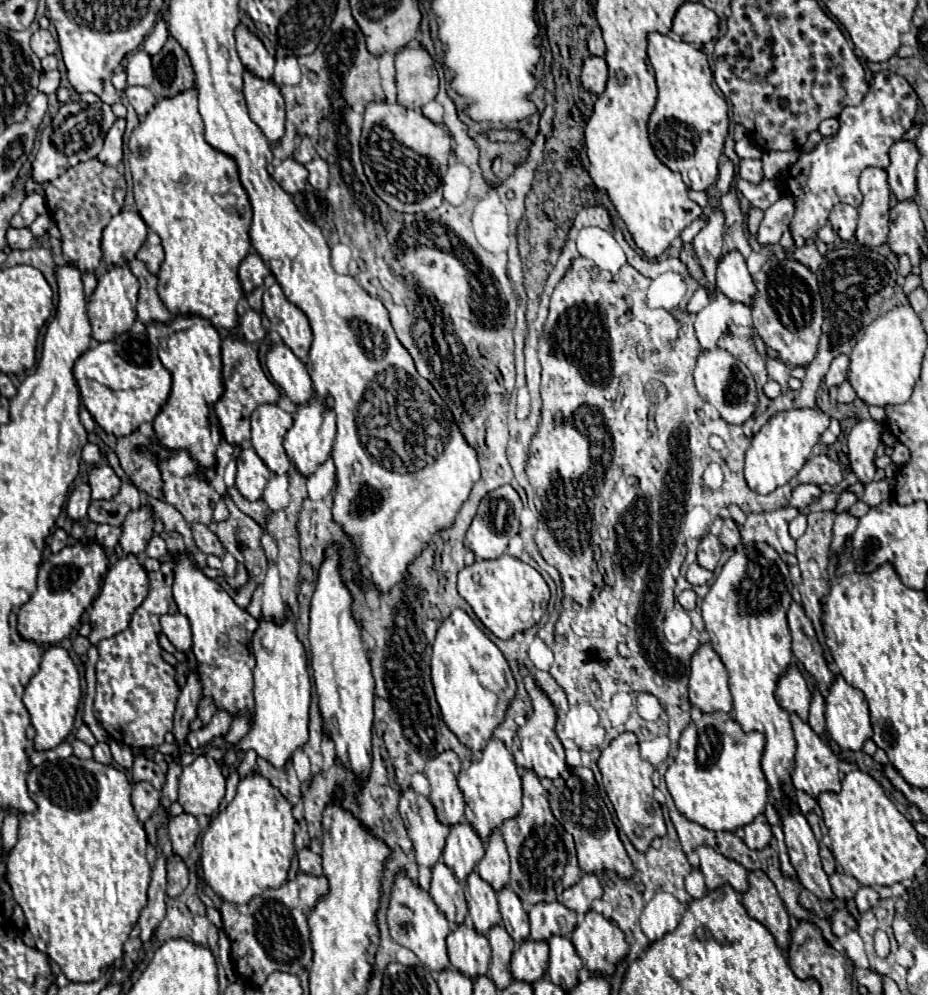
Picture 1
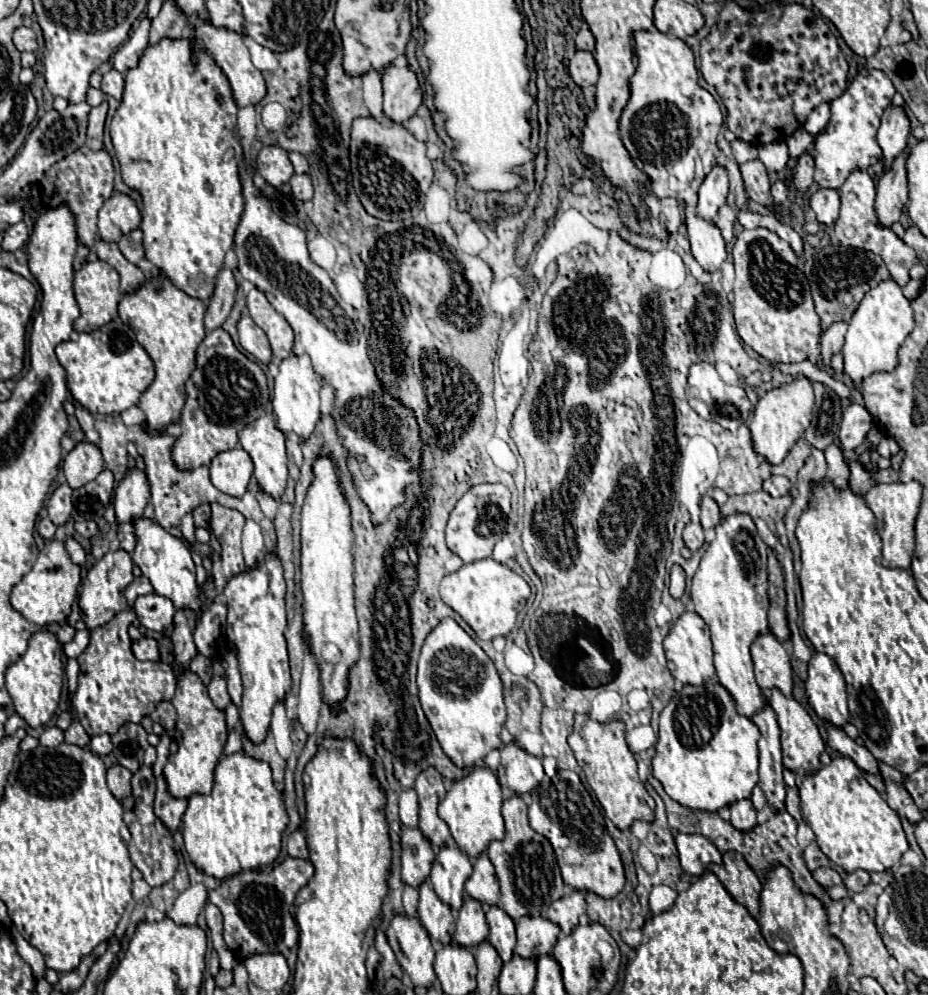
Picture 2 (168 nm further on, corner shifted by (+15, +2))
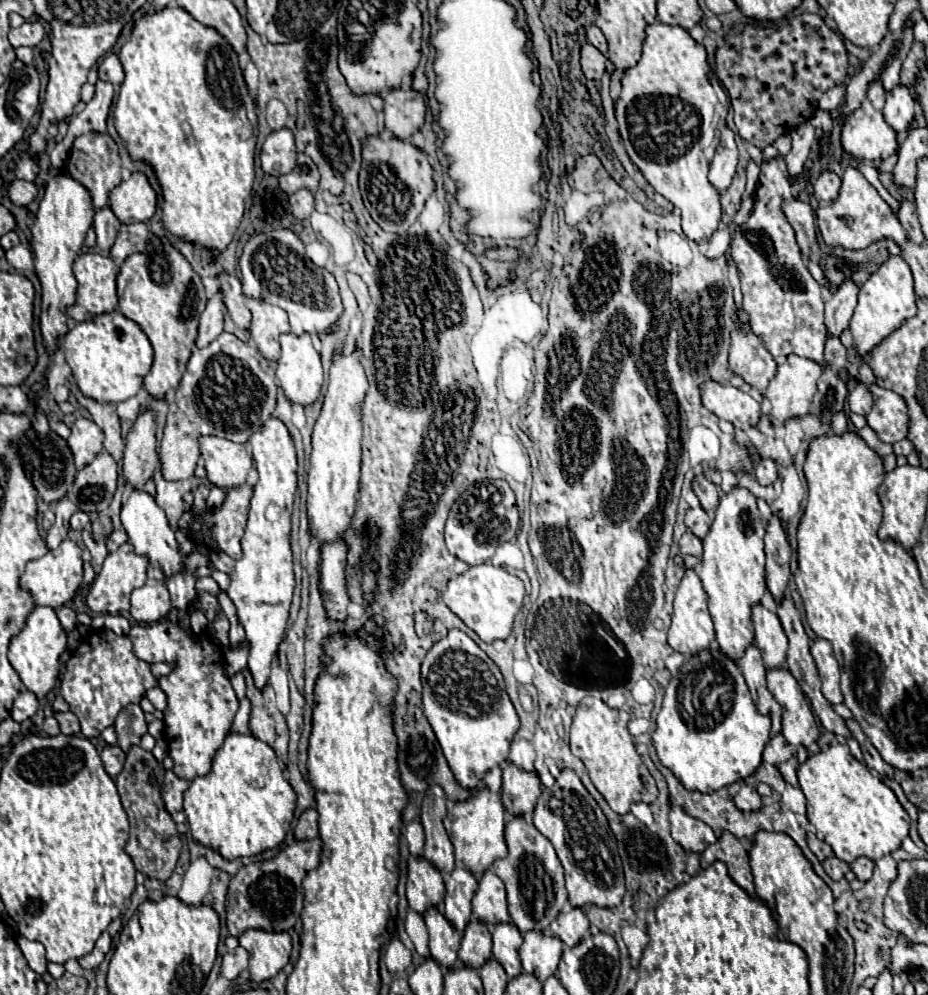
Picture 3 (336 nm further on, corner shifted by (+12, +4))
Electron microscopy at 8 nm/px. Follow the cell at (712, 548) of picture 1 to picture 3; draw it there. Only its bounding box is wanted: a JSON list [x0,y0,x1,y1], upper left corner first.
[684,509,710,539]

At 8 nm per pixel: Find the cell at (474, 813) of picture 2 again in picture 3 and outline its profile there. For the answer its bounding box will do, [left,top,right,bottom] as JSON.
[444,787,508,877]

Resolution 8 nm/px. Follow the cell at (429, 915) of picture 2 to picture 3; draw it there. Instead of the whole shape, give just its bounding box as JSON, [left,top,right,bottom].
[424,907,460,969]

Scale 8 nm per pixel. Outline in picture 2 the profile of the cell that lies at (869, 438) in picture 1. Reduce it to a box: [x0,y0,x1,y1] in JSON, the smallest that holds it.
[839,403,875,449]

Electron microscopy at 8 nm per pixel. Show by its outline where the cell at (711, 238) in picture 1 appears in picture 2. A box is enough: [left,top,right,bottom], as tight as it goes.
[697,163,729,219]

